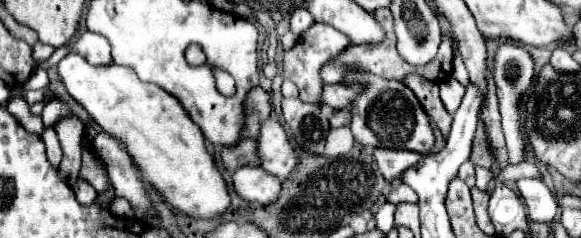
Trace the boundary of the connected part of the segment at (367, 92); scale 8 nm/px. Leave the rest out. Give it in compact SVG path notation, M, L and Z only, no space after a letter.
M346 73L344 85L358 83L360 91L352 105L352 123L350 129L354 139L364 147L388 147L388 149L408 149L416 153L432 153L434 149L434 131L430 117L422 109L416 95L402 83L390 81L384 77L374 77L372 73Z

